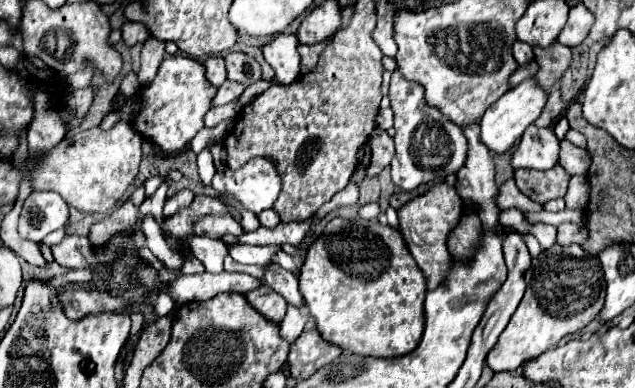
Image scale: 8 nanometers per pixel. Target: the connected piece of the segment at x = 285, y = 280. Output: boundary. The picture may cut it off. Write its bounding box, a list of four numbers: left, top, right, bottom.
[264,264,304,308]

